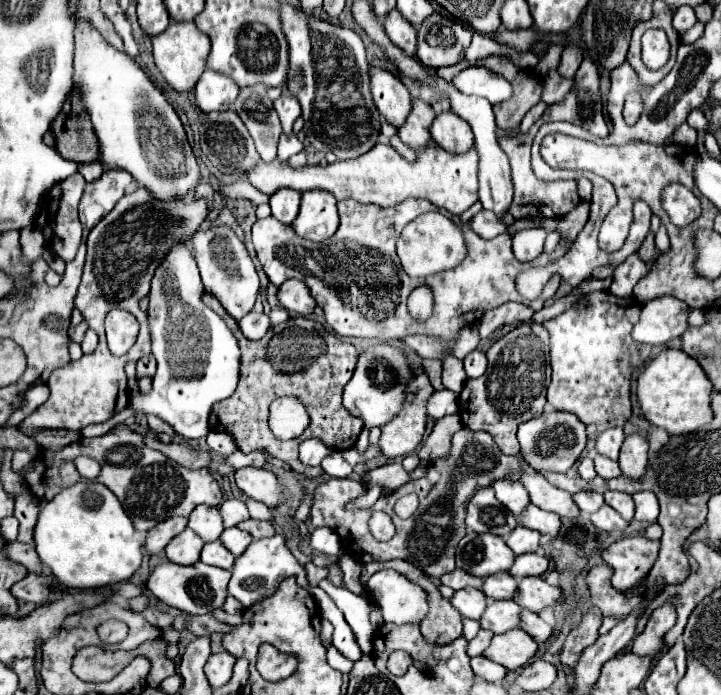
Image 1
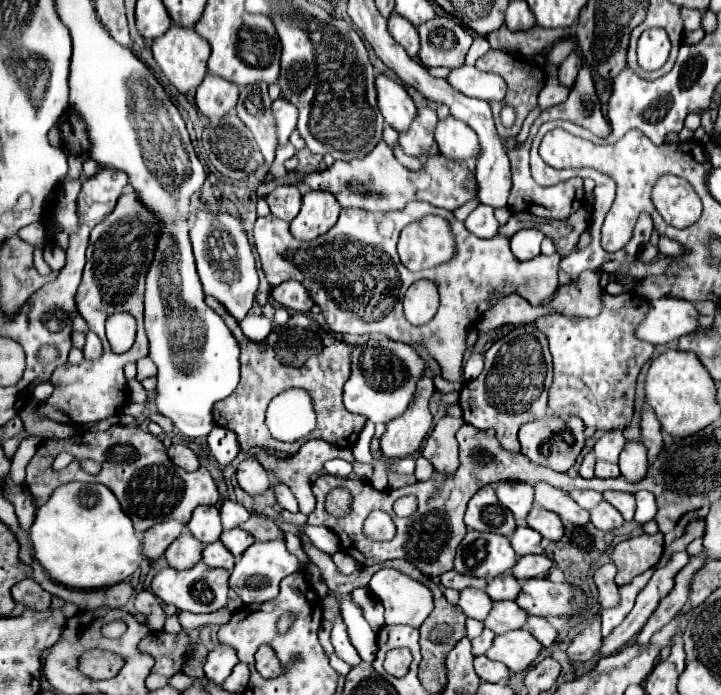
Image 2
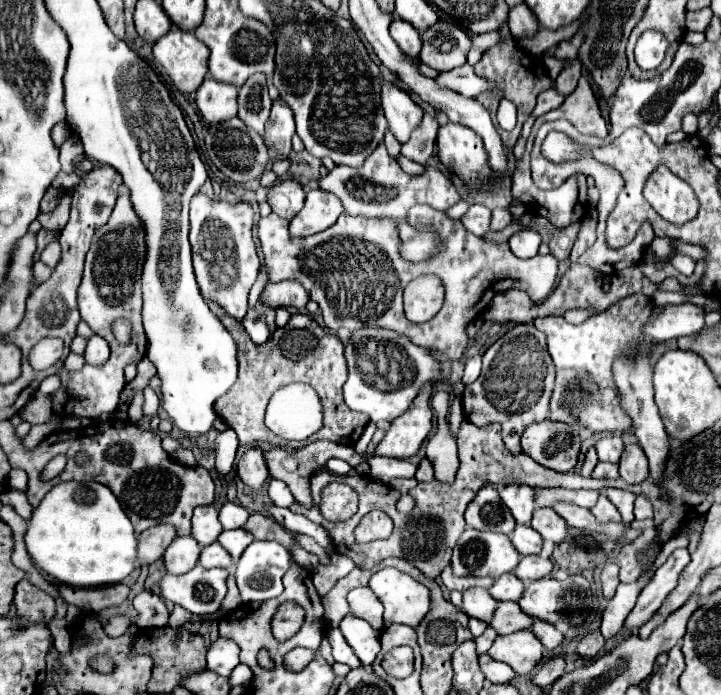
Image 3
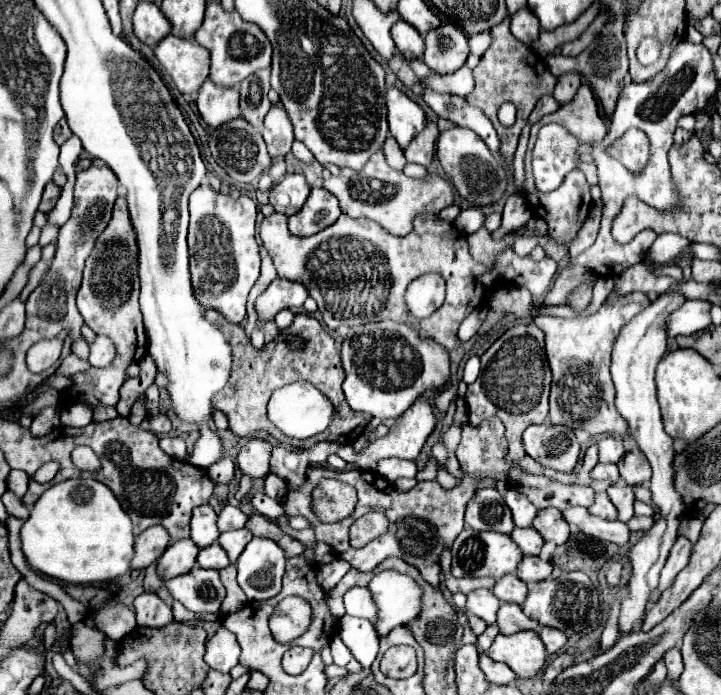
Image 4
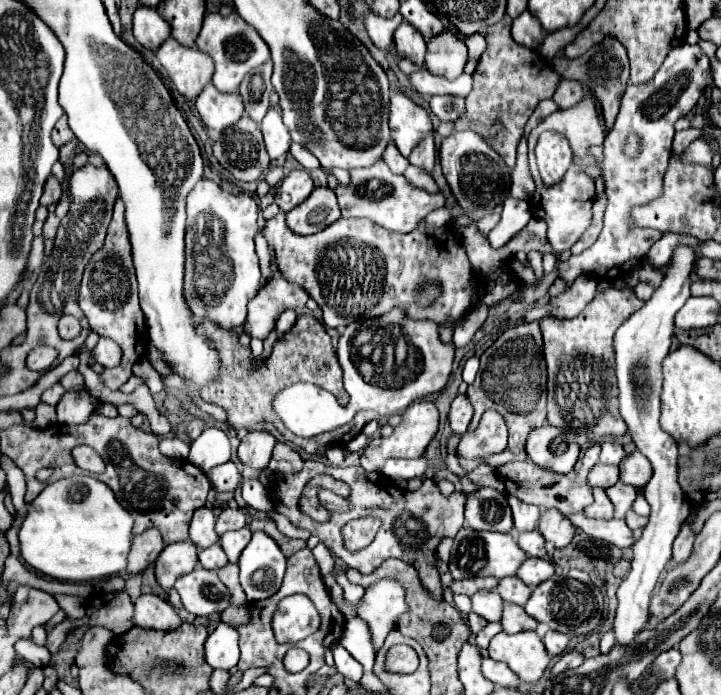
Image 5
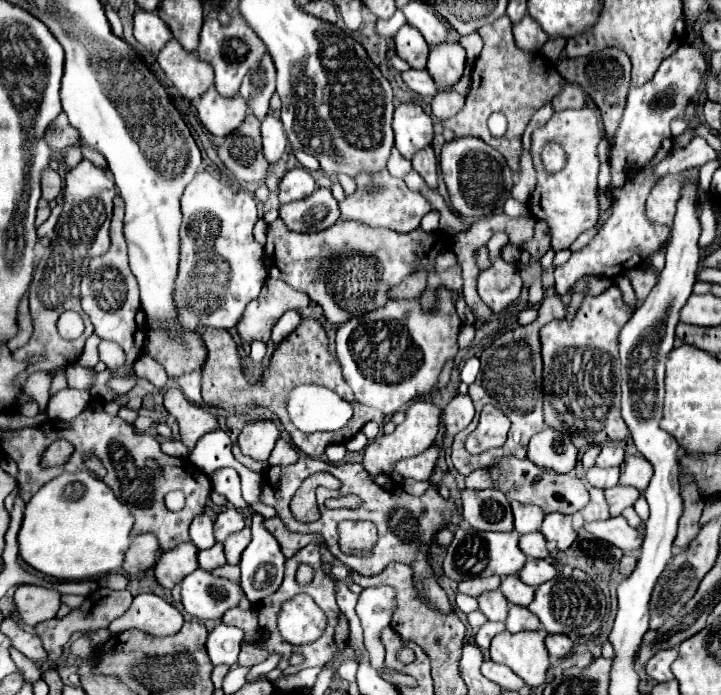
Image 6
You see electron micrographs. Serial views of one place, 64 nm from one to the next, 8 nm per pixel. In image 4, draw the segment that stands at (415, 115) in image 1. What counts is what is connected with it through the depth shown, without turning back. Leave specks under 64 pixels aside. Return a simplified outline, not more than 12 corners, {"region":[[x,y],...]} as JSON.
{"region":[[428,120],[404,150],[408,162],[430,166],[438,138],[436,122]]}

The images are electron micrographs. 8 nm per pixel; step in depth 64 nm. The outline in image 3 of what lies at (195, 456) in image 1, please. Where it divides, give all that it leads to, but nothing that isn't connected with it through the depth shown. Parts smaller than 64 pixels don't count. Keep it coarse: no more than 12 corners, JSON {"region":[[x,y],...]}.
{"region":[[178,448],[174,454],[178,464],[196,466],[192,450]]}

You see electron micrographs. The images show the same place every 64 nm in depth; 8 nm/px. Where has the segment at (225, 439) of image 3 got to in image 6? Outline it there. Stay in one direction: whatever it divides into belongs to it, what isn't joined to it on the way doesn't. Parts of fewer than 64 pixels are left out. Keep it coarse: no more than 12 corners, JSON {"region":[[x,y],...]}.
{"region":[[220,468],[208,478],[214,492],[224,494],[238,508],[240,476],[234,468]]}

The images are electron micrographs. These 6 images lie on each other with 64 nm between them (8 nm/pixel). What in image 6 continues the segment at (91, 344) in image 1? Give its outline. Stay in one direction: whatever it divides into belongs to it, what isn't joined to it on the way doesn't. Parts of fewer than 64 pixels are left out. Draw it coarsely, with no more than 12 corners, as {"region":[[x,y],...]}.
{"region":[[102,340],[100,360],[106,368],[124,364],[124,350],[118,344]]}

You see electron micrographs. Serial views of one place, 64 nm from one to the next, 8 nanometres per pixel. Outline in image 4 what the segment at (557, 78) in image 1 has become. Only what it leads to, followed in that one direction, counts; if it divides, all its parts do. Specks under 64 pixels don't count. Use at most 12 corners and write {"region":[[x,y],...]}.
{"region":[[552,94],[542,96],[528,122],[534,124],[542,116],[558,110]]}

